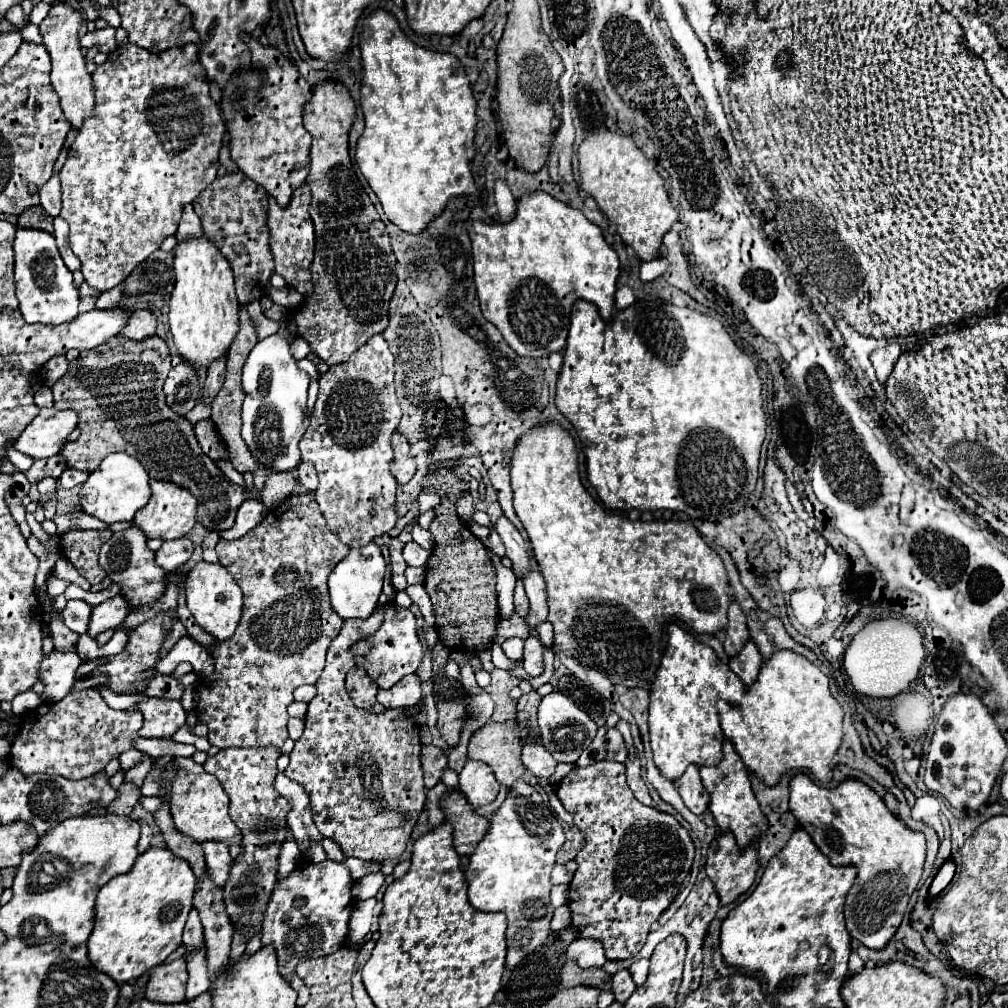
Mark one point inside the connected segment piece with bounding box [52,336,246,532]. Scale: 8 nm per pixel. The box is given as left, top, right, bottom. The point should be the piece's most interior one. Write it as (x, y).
(116, 389)

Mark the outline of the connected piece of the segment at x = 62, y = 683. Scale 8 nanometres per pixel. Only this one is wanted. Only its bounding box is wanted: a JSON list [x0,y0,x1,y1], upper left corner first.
[40,650,82,702]

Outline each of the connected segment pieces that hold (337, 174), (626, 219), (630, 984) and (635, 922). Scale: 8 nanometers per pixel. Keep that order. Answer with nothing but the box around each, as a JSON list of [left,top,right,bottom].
[[292,80,396,366],[578,132,678,260],[612,970,636,1004],[556,762,694,960]]

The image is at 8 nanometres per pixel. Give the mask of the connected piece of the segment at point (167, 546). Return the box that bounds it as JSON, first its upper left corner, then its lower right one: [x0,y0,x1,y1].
[156,538,194,572]

